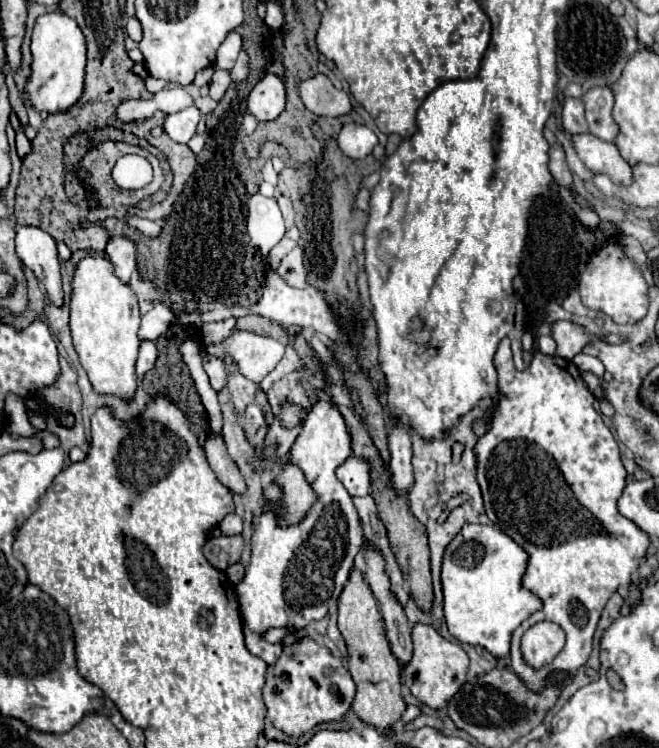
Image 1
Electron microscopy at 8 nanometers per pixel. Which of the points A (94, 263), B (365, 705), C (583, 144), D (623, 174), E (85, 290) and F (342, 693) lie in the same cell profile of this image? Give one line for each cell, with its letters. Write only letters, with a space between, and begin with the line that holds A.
A E
B
C D
F

